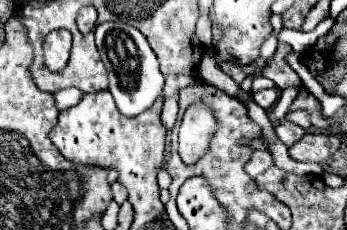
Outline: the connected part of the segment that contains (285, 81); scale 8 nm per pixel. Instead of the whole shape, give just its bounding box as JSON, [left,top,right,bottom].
[240,42,300,92]

